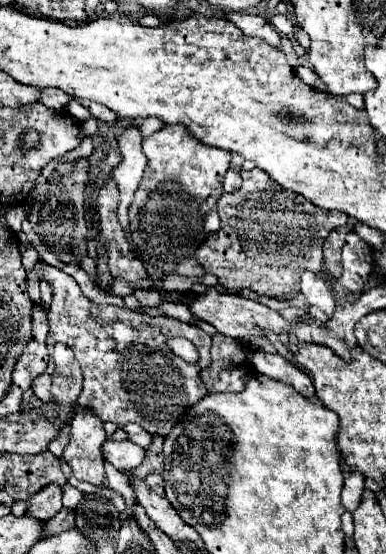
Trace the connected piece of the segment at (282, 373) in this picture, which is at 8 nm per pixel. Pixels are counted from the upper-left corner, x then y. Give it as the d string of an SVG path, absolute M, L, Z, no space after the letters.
M254 351L252 359L250 359L252 367L266 375L266 377L272 377L272 379L278 379L278 381L286 381L290 383L300 395L304 397L312 397L314 399L314 385L312 385L312 379L296 365L292 365L290 361L286 361L284 357L280 355L270 355L270 353L264 353L264 351Z

